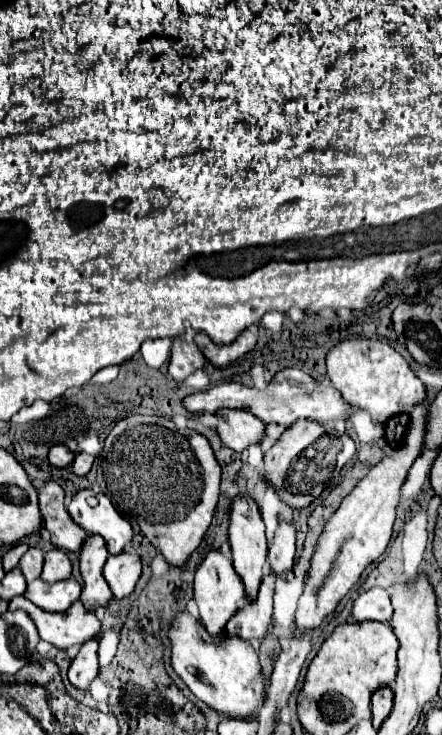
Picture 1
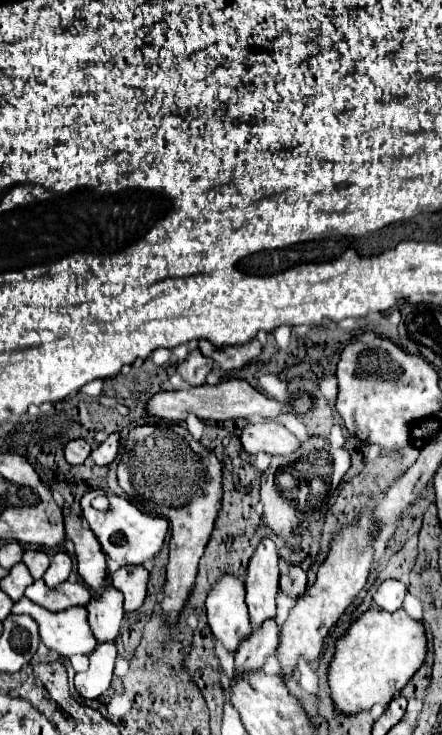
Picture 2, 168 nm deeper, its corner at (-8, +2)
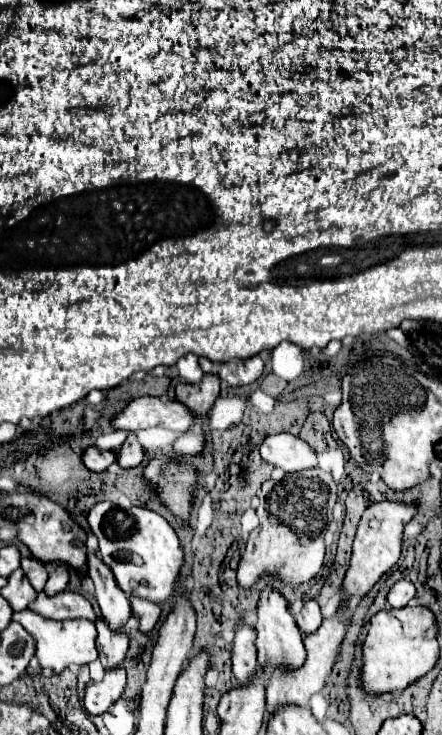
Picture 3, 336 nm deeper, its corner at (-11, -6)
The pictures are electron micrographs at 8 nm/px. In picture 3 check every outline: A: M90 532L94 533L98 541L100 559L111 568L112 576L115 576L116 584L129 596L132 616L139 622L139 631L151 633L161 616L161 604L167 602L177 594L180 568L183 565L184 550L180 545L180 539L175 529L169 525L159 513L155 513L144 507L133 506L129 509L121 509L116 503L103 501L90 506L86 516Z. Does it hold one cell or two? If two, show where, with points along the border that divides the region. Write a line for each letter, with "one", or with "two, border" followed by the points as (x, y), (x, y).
A: two, border (129, 595), (141, 596), (160, 605)

